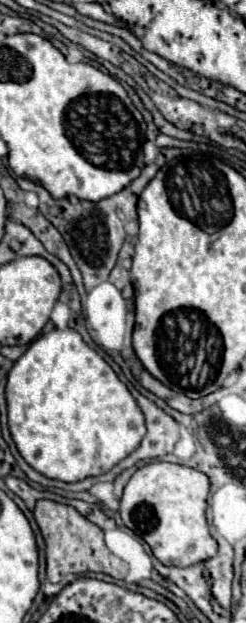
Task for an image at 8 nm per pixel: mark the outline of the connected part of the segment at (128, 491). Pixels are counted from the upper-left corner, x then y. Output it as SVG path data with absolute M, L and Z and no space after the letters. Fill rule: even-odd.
M155 461L135 471L135 475L125 485L119 515L123 523L135 531L153 551L153 555L167 567L189 567L209 557L217 555L217 541L211 537L209 523L207 523L207 495L209 495L209 477L197 469L177 465L177 463L163 463Z

